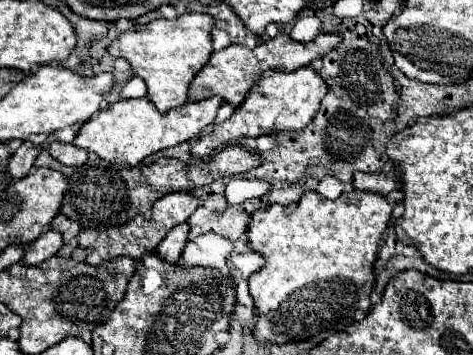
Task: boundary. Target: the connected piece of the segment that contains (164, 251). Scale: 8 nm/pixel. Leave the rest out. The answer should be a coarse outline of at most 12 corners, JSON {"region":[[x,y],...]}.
{"region":[[189,224],[175,226],[157,246],[167,262],[177,262],[187,244]]}

